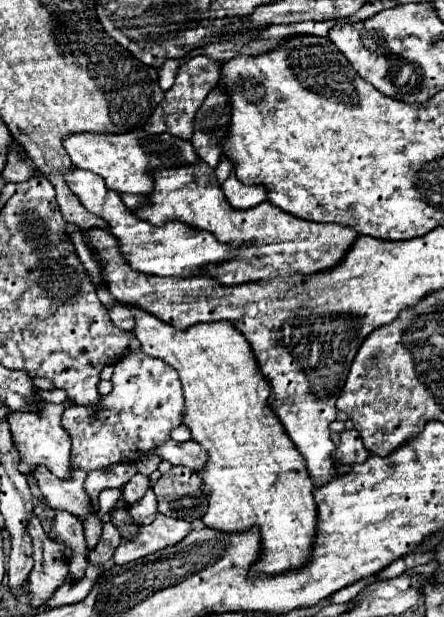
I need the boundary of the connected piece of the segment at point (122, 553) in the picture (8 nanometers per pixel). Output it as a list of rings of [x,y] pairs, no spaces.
[[[157,514],[157,518],[151,524],[139,526],[139,532],[135,536],[121,538],[119,546],[113,552],[113,562],[125,564],[131,560],[145,558],[157,550],[175,546],[191,530],[193,526],[183,518],[169,518],[165,514]]]

